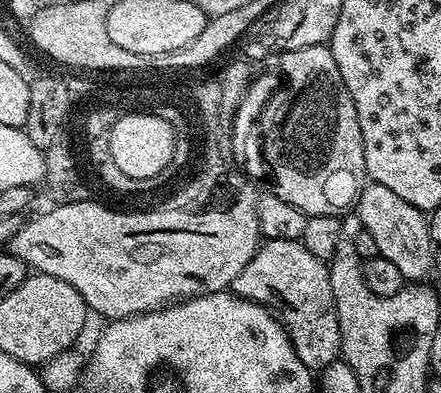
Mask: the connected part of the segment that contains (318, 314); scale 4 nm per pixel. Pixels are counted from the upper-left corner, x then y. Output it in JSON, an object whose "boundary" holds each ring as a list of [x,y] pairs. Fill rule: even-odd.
{"boundary":[[[273,238],[261,241],[256,255],[238,272],[230,290],[239,298],[255,299],[260,296],[256,294],[268,294],[267,305],[278,311],[280,324],[288,333],[294,352],[298,352],[298,360],[302,360],[308,370],[322,371],[341,357],[338,312],[328,268],[325,259],[314,256],[303,241]]]}

